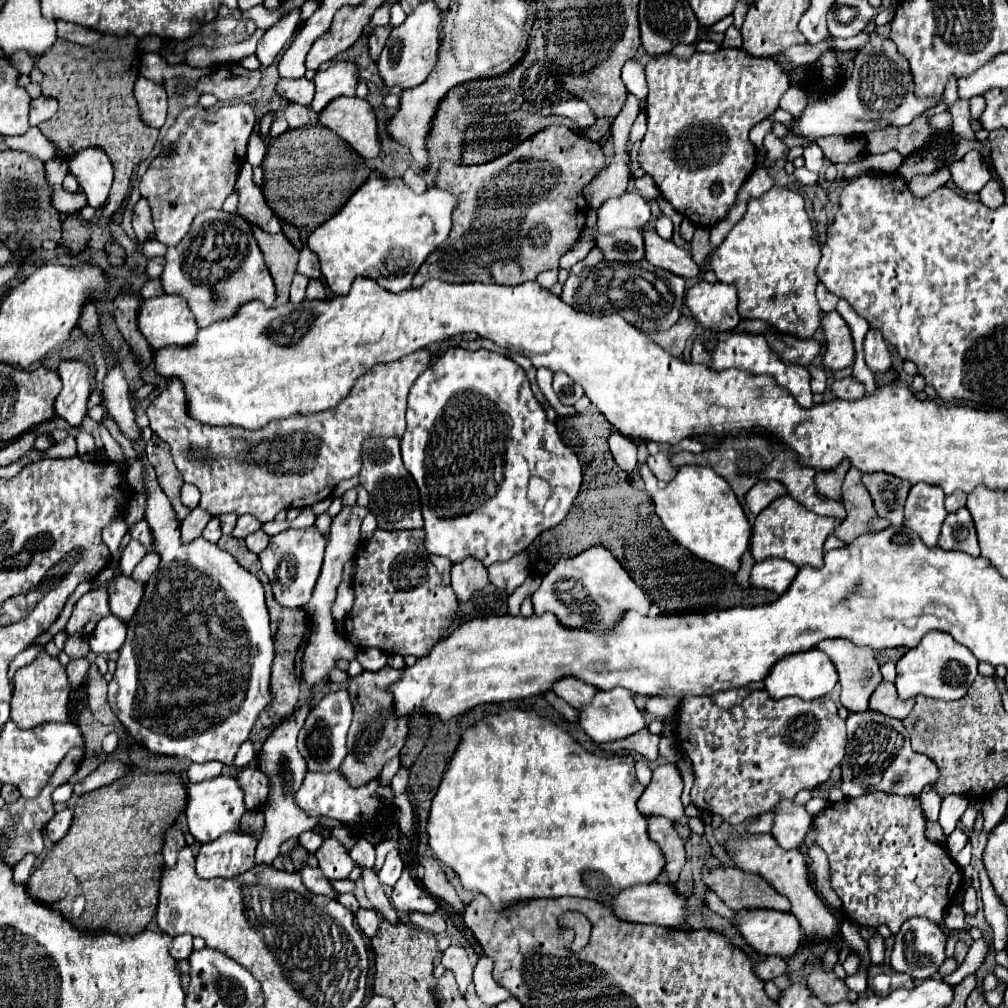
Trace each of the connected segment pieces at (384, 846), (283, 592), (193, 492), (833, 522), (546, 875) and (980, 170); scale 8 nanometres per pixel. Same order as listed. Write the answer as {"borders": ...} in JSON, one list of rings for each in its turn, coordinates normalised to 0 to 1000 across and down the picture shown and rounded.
{"borders":[[[[385,832],[379,834],[378,836],[372,839],[373,854],[372,854],[372,860],[370,860],[370,864],[372,864],[372,868],[376,866],[376,862],[378,862],[378,858],[380,858],[384,846],[388,844],[388,842],[390,841],[396,841],[395,834],[391,832]]],[[[303,523],[303,525],[283,525],[269,533],[263,547],[257,549],[259,563],[263,570],[267,572],[267,578],[271,582],[271,590],[277,600],[281,602],[297,602],[301,604],[313,584],[313,578],[318,568],[318,557],[320,557],[320,545],[322,535],[316,529],[314,523]]],[[[184,479],[182,481],[182,485],[180,485],[180,497],[182,497],[182,501],[186,501],[188,505],[193,505],[195,503],[195,499],[197,499],[197,485],[193,483],[193,481],[188,481],[188,479]]],[[[777,491],[771,493],[761,505],[757,505],[747,521],[747,533],[745,533],[745,549],[749,557],[757,557],[761,553],[773,553],[781,555],[791,563],[805,561],[813,564],[816,561],[816,539],[822,529],[832,521],[832,515],[826,513],[814,513],[803,505],[799,505],[795,499],[791,499],[787,493]]],[[[507,703],[507,705],[497,705],[489,711],[483,711],[459,727],[457,737],[441,765],[441,771],[436,779],[434,789],[430,793],[426,814],[424,814],[426,838],[430,842],[430,848],[455,868],[457,878],[463,884],[479,886],[489,896],[493,906],[499,906],[509,896],[537,892],[537,890],[578,890],[578,892],[588,892],[588,894],[610,892],[616,884],[620,884],[624,880],[650,876],[652,870],[660,862],[660,854],[658,854],[658,844],[644,832],[642,820],[640,820],[640,811],[632,803],[632,795],[634,795],[636,787],[640,785],[640,781],[632,775],[628,757],[630,755],[626,749],[594,751],[594,749],[582,747],[572,735],[568,735],[551,717],[541,715],[541,713],[533,711],[531,707]]],[[[969,150],[957,152],[955,158],[941,166],[941,170],[947,186],[957,191],[971,191],[985,178],[985,170],[979,164],[979,158]]]]}

